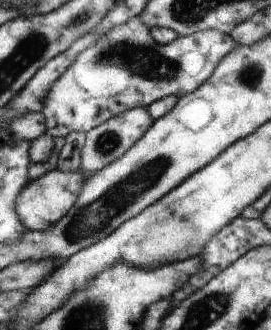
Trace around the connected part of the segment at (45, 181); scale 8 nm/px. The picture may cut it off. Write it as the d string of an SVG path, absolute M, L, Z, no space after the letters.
M51 170L30 182L19 192L16 199L16 212L27 230L45 231L55 225L75 205L79 193L85 186L88 173L83 170L64 172Z

